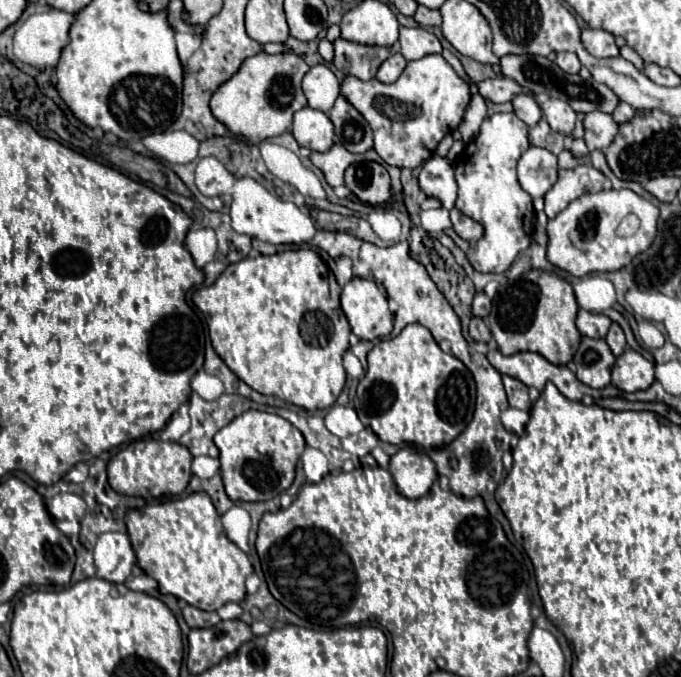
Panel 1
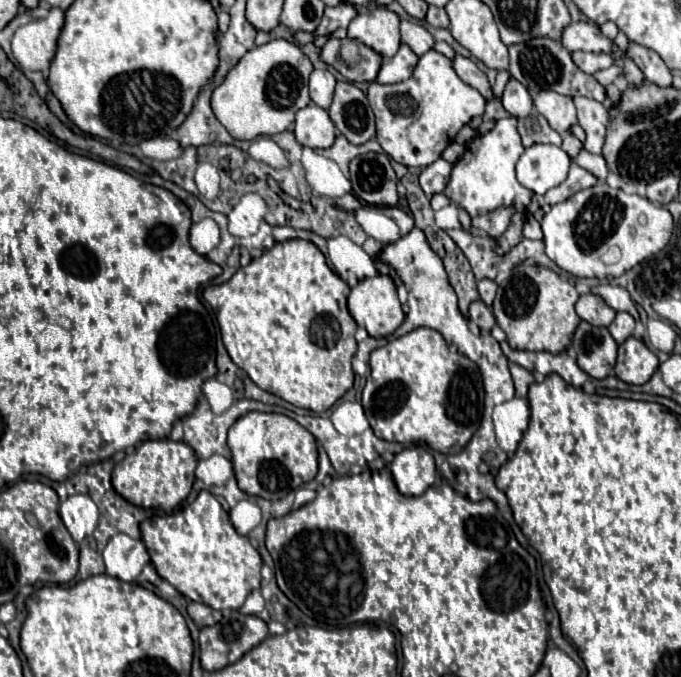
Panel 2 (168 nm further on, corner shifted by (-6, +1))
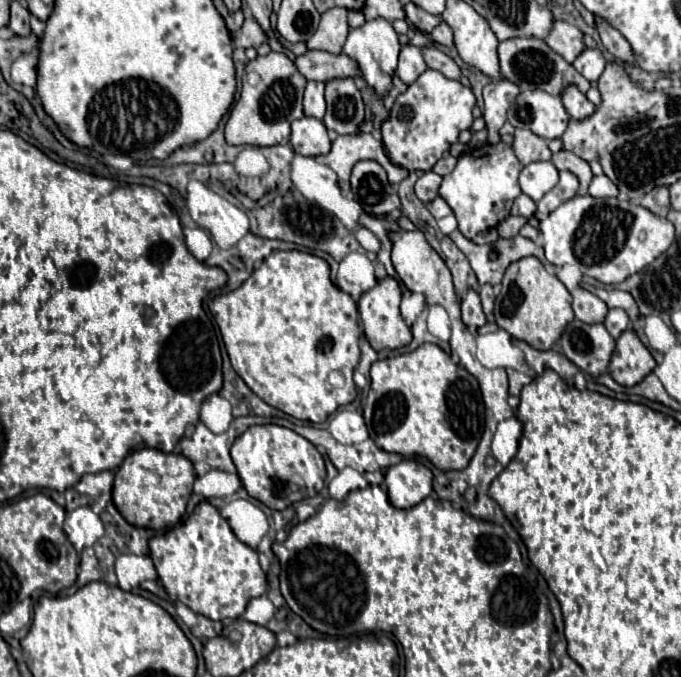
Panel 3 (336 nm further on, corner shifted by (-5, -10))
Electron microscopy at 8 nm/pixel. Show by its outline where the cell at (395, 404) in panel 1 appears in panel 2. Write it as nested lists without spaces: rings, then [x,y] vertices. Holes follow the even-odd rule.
[[[414,328],[402,338],[390,340],[386,346],[376,348],[370,356],[370,378],[362,390],[362,408],[374,430],[374,434],[388,442],[418,444],[424,442],[432,450],[442,454],[460,452],[472,434],[478,430],[482,408],[484,408],[484,388],[478,366],[464,354],[448,348],[444,338],[432,328]]]

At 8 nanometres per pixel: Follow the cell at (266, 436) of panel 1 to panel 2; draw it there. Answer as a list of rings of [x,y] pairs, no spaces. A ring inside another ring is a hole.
[[[248,412],[228,430],[232,466],[242,492],[264,500],[280,500],[318,472],[316,438],[296,420],[274,412]]]

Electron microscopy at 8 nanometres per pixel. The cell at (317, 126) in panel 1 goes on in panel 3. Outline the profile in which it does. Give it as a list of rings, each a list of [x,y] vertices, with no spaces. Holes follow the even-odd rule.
[[[303,117],[291,123],[291,147],[299,155],[325,155],[329,153],[331,141],[327,137],[327,129],[323,121],[313,117]]]

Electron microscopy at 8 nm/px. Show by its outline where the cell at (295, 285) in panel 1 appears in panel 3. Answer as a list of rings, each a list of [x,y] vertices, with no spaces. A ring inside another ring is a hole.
[[[273,251],[239,289],[217,295],[209,303],[209,311],[221,329],[233,369],[249,385],[249,389],[271,407],[277,407],[301,421],[323,423],[337,407],[355,399],[357,387],[353,372],[361,357],[359,313],[353,299],[331,283],[329,263],[325,259],[303,251]],[[331,371],[338,371],[341,377],[345,377],[343,389],[335,389],[329,383]]]

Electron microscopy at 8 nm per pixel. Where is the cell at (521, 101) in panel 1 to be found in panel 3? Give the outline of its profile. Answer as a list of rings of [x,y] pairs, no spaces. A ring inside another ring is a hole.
[[[501,77],[499,81],[491,81],[483,87],[483,119],[487,119],[487,133],[489,143],[497,143],[497,135],[501,125],[507,121],[507,111],[513,99],[519,95],[519,87],[509,79]]]

